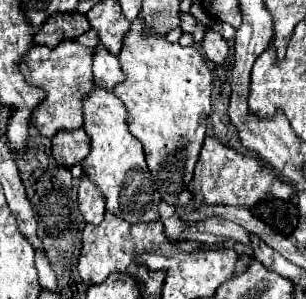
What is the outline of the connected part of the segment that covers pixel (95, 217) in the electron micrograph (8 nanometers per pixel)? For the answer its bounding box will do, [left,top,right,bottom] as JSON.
[79,180,105,226]

